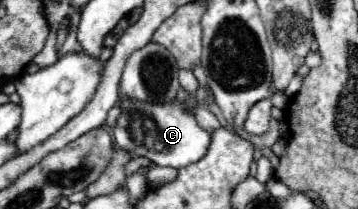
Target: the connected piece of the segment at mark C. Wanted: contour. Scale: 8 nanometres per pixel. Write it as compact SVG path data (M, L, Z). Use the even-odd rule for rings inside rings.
M122 99L120 107L122 115L114 127L114 141L118 147L132 151L134 155L148 157L156 165L166 165L174 169L186 167L206 153L210 133L196 125L194 115L186 107L180 107L174 101L168 105L152 105L128 99Z

